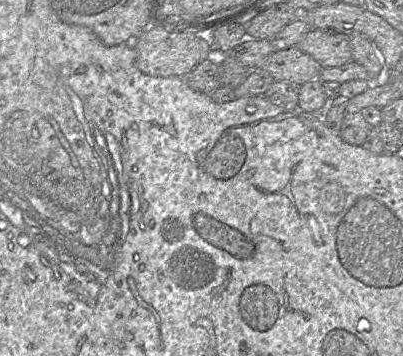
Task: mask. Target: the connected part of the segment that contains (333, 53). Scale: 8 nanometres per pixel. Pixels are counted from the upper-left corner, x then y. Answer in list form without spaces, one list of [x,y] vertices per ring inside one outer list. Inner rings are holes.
[[[311,29],[296,47],[315,59],[322,68],[340,67],[352,60],[349,37],[331,30]]]

